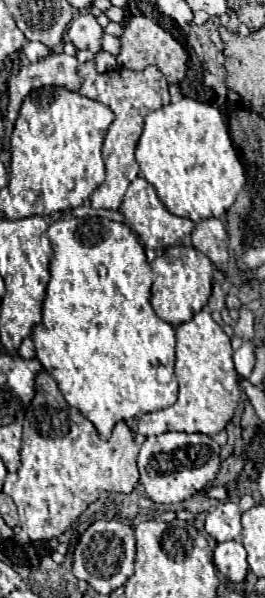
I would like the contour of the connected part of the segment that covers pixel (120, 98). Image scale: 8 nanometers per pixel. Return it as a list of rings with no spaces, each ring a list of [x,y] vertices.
[[[86,62],[82,66],[80,74],[84,80],[80,94],[110,106],[112,112],[116,114],[116,120],[108,128],[104,148],[102,148],[102,156],[104,156],[104,164],[106,164],[106,180],[94,190],[94,194],[90,196],[90,202],[92,202],[92,208],[118,210],[122,204],[122,198],[126,194],[126,188],[130,184],[128,172],[140,172],[138,162],[134,158],[134,150],[136,150],[138,138],[144,128],[144,118],[148,112],[158,110],[170,102],[168,82],[156,66],[148,66],[140,72],[132,72],[128,68],[116,68],[116,70],[98,74],[94,62]]]

